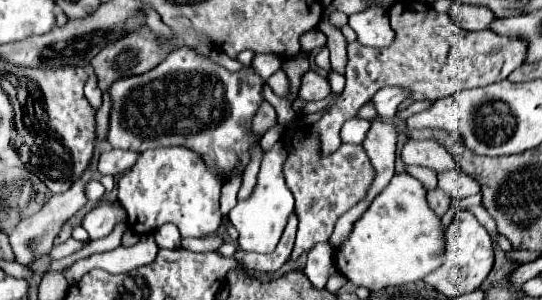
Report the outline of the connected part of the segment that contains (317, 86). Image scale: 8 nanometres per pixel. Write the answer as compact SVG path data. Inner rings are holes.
M309 69L307 73L303 73L301 77L301 85L299 85L299 99L305 101L319 101L325 99L331 93L331 85L327 81L327 77L321 77L317 71Z

